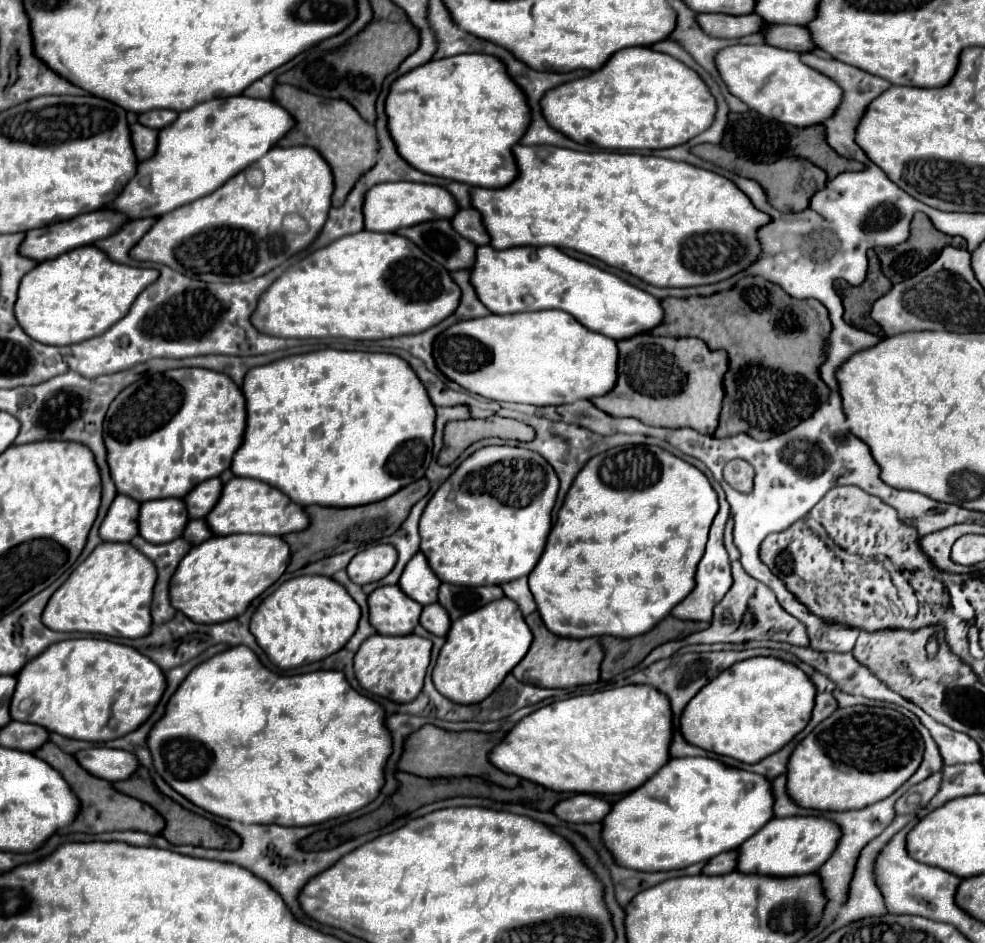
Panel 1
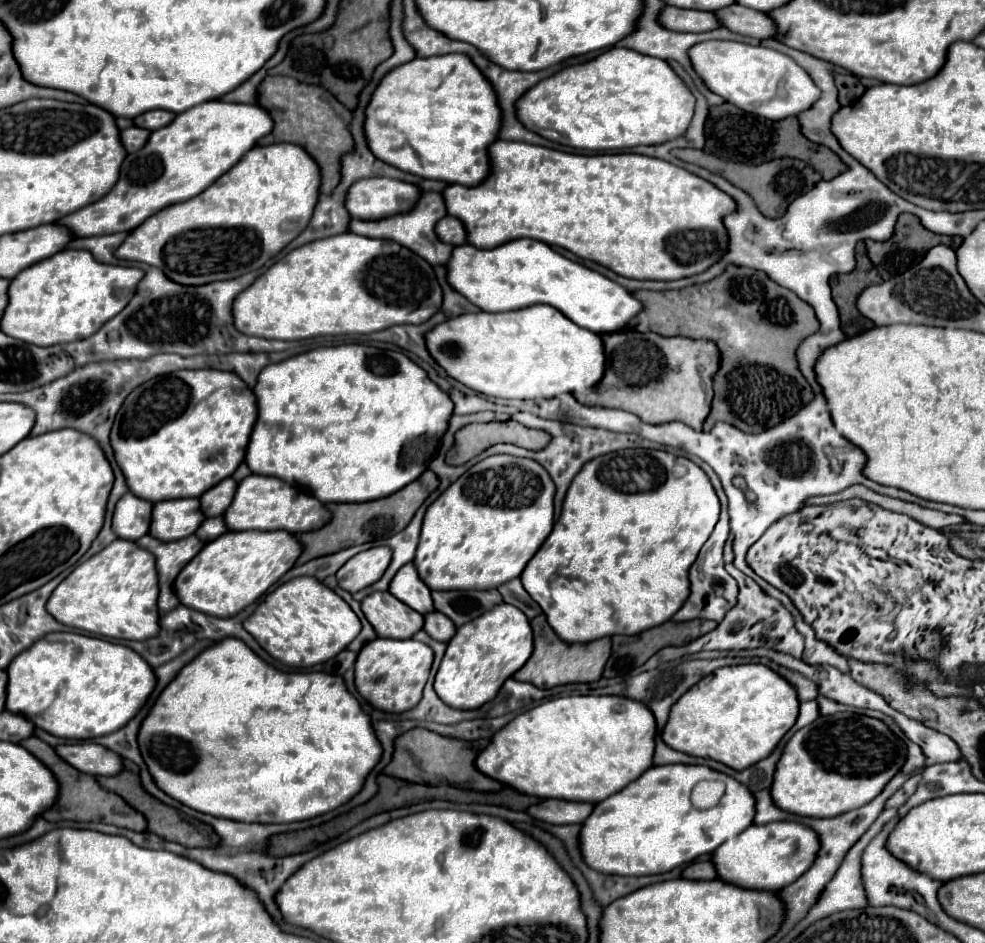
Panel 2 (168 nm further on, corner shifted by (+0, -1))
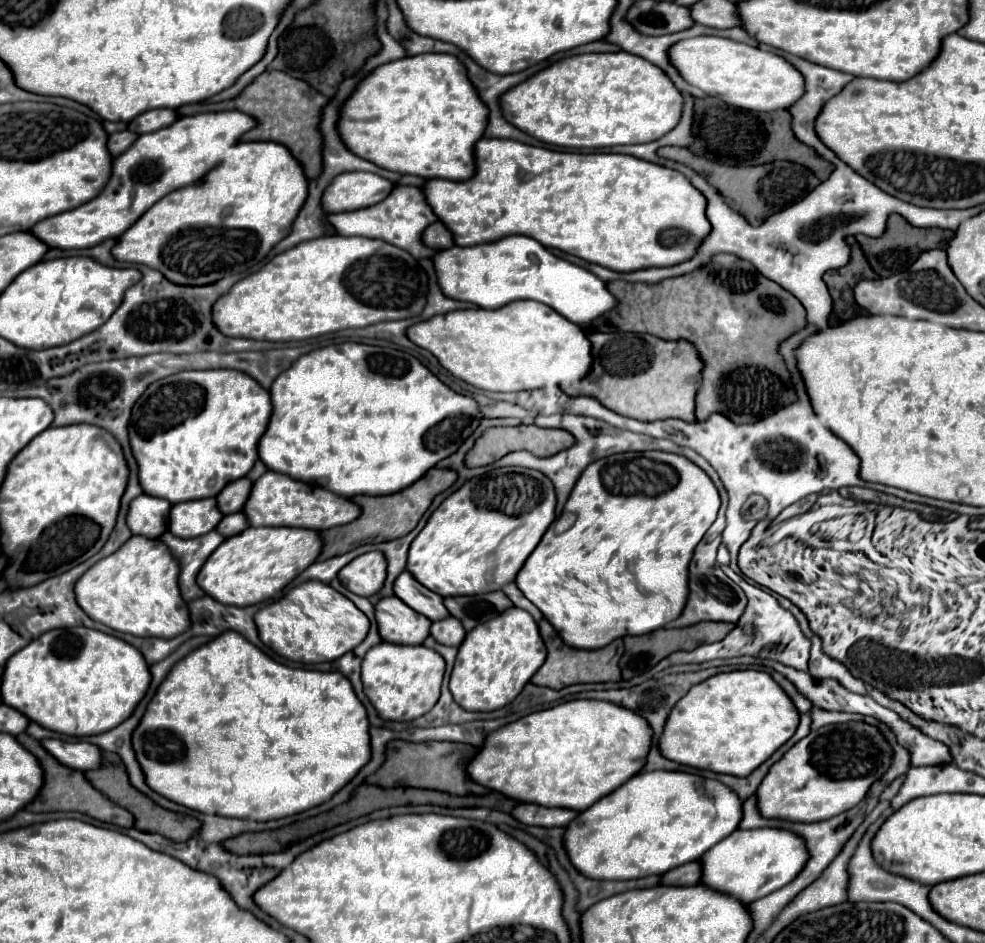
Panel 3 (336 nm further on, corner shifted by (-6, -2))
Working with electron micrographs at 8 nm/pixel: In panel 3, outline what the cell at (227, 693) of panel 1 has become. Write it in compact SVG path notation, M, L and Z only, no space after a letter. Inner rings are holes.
M230 630L230 634L220 634L220 638L214 638L212 642L190 652L168 672L168 676L160 684L156 696L150 700L144 718L142 718L140 726L136 728L136 734L132 736L132 746L136 750L136 758L138 758L140 766L144 770L146 784L154 792L164 794L166 798L174 800L176 804L182 804L196 812L266 822L266 820L278 820L278 818L294 816L294 814L306 812L310 808L316 808L316 806L328 802L338 790L342 790L372 758L368 730L370 730L370 724L368 724L366 708L356 698L350 680L344 678L340 672L318 672L318 670L282 666L280 662L266 656L260 648L252 646L244 636Z

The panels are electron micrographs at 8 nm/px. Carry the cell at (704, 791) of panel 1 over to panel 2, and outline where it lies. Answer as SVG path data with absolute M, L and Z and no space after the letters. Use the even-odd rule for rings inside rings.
M660 765L650 767L638 781L632 781L626 785L626 789L610 795L606 801L600 801L594 805L594 813L586 819L586 825L580 829L580 851L582 859L590 869L608 873L608 875L654 875L654 873L666 873L678 865L690 863L700 855L710 855L722 841L736 837L746 827L752 825L754 819L754 797L752 793L736 783L734 779L716 773L702 765ZM700 781L724 781L726 793L722 795L720 803L714 809L694 809L690 803L690 791Z

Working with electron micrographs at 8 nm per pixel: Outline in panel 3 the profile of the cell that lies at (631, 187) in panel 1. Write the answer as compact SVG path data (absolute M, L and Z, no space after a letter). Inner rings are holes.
M500 138L478 140L474 156L476 174L470 180L428 180L424 186L428 204L448 230L452 230L460 246L476 246L510 234L524 234L536 238L546 248L558 248L616 272L634 272L676 266L694 258L704 238L712 232L706 218L706 196L682 172L636 156L554 152Z

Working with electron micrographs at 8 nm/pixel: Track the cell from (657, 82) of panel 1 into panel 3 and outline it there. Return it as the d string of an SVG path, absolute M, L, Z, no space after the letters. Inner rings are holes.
M624 50L564 58L500 98L504 118L526 134L564 148L606 148L654 142L674 130L684 98L664 70Z

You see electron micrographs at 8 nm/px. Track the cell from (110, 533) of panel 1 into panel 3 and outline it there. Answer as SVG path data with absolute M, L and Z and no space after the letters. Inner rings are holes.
M140 494L130 502L130 510L126 516L130 532L146 538L158 538L168 526L170 506L172 504L168 500Z

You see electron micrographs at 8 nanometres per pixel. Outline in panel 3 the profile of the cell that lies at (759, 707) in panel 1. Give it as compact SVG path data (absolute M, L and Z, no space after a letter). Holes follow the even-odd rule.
M756 670L716 674L692 686L672 708L660 736L660 752L678 764L748 776L796 732L798 716L794 702L770 674Z

